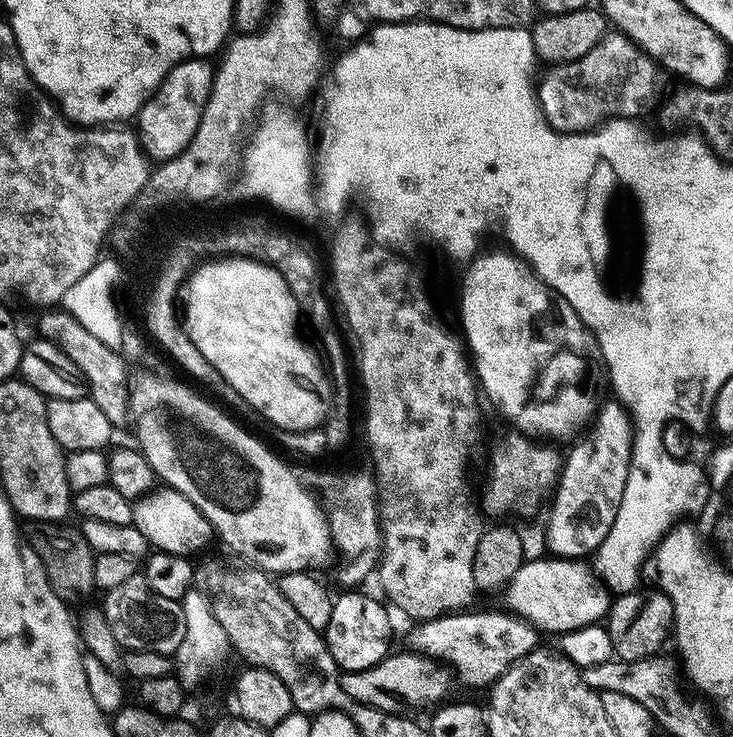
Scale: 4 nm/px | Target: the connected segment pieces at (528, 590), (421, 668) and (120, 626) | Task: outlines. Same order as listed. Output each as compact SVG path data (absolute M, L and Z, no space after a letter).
M547 558L548 560L529 559L517 572L510 577L506 585L508 604L513 613L522 620L527 620L533 628L544 632L563 634L570 630L585 628L591 624L599 624L608 615L613 597L610 595L604 581L596 575L591 567L588 568L580 558Z
M405 650L397 656L395 654L385 656L382 662L366 670L344 672L339 681L342 690L350 694L355 704L365 704L389 714L400 714L408 710L404 708L418 708L426 704L439 705L448 692L447 675L449 676L449 673L439 663L411 650Z
M143 574L114 586L114 590L104 592L102 598L106 622L110 622L110 630L114 630L114 638L118 638L121 649L130 652L157 652L171 657L178 646L182 646L182 638L186 638L183 603L174 598L162 598L162 594L154 594Z

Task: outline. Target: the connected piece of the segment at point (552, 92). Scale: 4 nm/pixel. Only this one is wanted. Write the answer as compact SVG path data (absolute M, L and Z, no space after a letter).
M619 30L609 31L590 49L590 51L588 51L586 54L582 54L582 58L578 58L574 62L551 65L547 71L548 73L546 73L541 80L539 77L538 87L536 88L536 98L540 101L540 108L544 112L546 122L553 130L555 130L555 132L590 132L601 127L601 125L610 120L631 120L633 118L641 118L640 116L646 115L647 112L659 102L660 95L662 95L664 92L665 73L662 71L660 65L657 64L656 61L648 55L648 53L644 52L643 49L641 49L639 45L637 45L635 41L631 39L631 37L625 35Z

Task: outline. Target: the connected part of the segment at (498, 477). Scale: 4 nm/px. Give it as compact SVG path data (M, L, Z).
M512 434L512 437L509 438L508 444L504 444L501 446L500 449L497 450L496 453L492 456L492 477L488 480L488 489L484 492L484 504L482 500L482 508L485 513L493 512L494 515L500 516L503 514L503 512L517 512L520 516L532 516L535 514L536 511L539 510L540 507L545 504L546 501L555 493L557 483L560 479L560 473L562 471L562 456L560 453L560 456L558 453L555 452L552 448L539 448L537 441L535 439L529 438L523 434Z

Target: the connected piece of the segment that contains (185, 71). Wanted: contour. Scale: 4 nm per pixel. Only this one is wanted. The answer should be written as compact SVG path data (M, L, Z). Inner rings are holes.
M193 58L175 64L170 74L166 74L164 81L156 87L153 96L140 108L138 139L149 161L172 160L178 154L182 154L186 146L190 146L198 130L198 122L202 118L202 110L206 106L208 95L212 93L214 68L208 63L207 59Z

